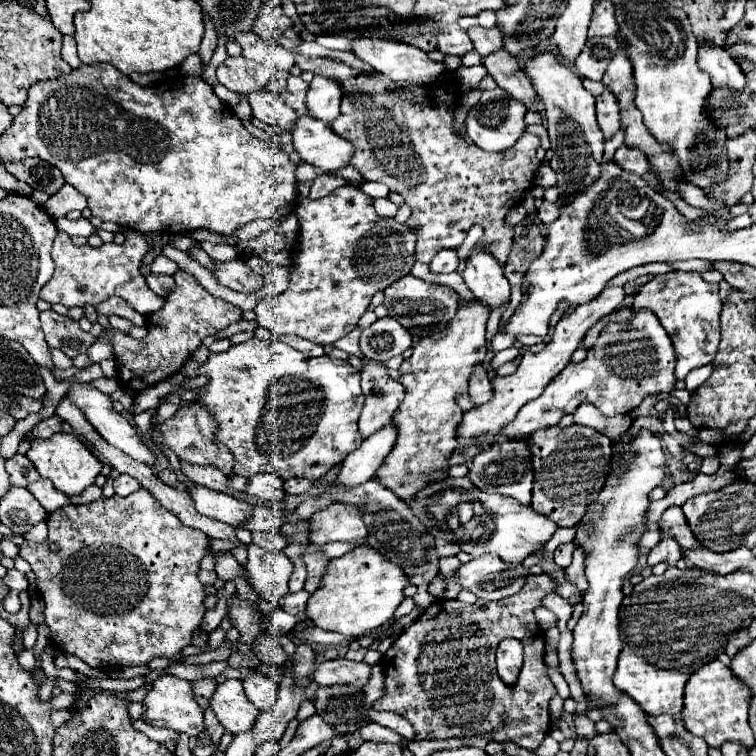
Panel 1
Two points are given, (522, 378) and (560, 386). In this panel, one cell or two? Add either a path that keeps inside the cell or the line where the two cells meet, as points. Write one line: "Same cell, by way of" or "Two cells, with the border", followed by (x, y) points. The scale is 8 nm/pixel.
Two cells, with the border (501, 429), (513, 421), (521, 407), (539, 397), (547, 388), (547, 385), (557, 375), (560, 375), (563, 369), (571, 362)

